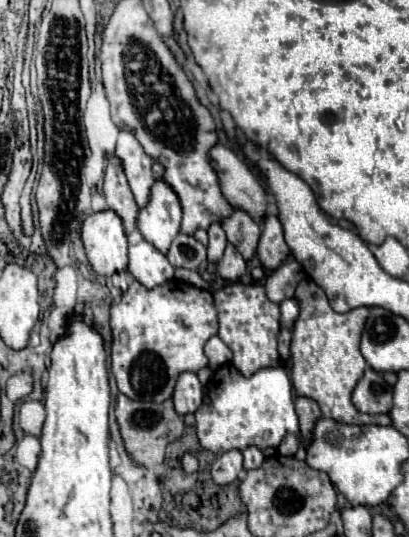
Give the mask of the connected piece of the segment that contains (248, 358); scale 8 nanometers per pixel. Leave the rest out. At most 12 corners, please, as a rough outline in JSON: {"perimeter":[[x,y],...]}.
{"perimeter":[[261,284],[213,296],[219,338],[251,376],[281,366],[279,304]]}

